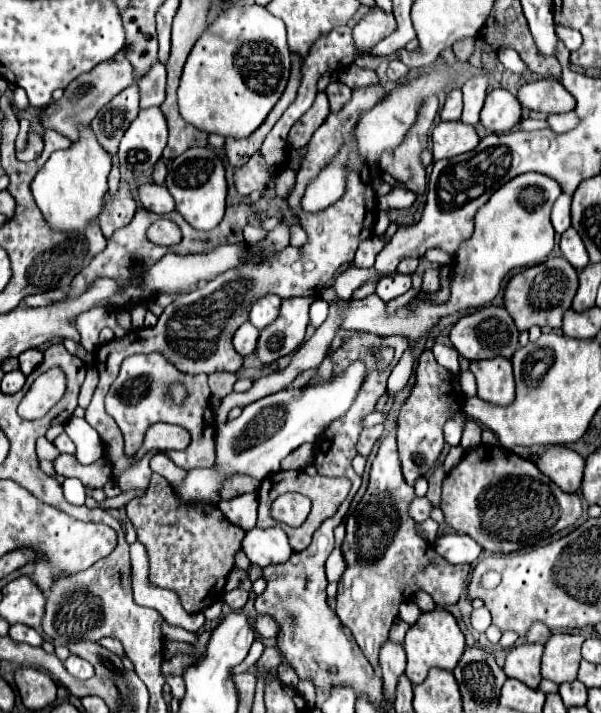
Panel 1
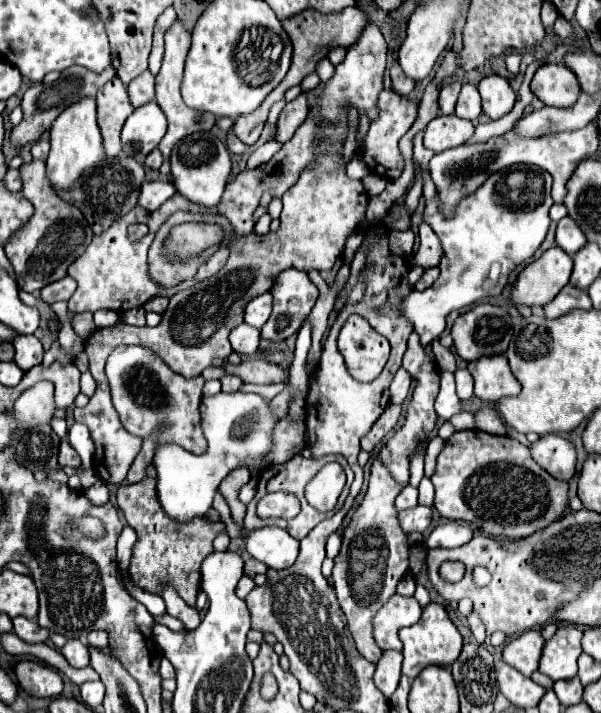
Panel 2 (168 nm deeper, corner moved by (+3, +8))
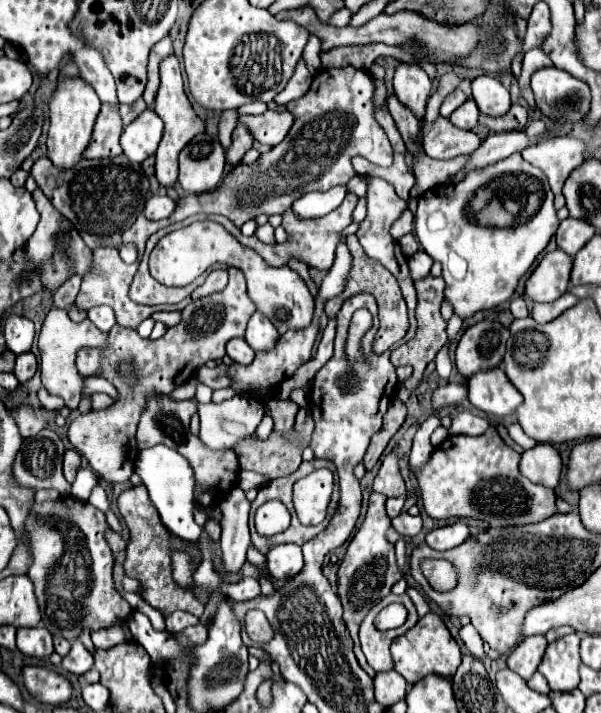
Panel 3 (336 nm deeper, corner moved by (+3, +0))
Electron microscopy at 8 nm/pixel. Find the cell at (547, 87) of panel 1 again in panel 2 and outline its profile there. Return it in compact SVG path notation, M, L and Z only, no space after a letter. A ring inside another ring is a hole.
M544 63L532 77L532 93L550 107L572 107L580 95L576 75L562 63Z

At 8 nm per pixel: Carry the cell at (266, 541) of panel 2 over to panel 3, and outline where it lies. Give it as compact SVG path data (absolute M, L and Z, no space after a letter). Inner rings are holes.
M276 545L266 555L266 569L278 581L294 577L302 565L302 549L298 545Z

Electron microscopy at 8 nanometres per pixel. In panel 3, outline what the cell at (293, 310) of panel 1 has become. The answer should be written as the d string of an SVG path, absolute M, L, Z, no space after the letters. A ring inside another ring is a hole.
M198 221L162 237L150 253L150 273L162 285L182 287L200 277L210 265L214 265L214 261L232 265L246 275L250 299L256 303L256 309L272 321L280 335L286 331L300 331L312 323L316 301L300 275L290 267L268 267L264 259L256 255L256 251L238 243L236 237L232 237L222 225L214 221Z

